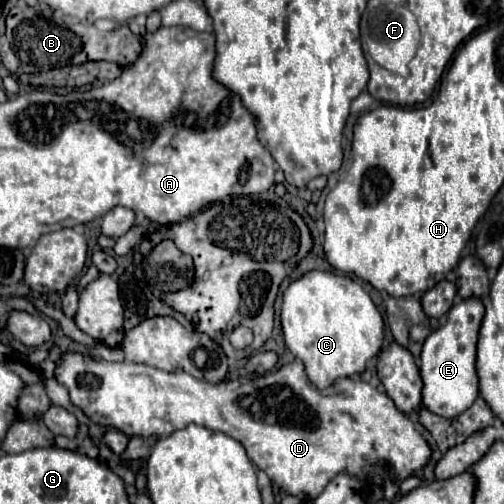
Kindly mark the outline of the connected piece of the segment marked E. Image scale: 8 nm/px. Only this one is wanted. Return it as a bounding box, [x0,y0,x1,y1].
[420,299,484,419]

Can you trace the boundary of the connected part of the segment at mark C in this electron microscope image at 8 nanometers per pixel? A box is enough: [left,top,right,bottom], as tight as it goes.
[282,271,384,385]

